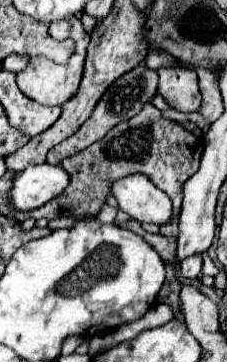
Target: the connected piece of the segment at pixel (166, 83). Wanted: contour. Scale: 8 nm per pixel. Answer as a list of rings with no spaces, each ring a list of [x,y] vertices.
[[[183,67],[159,69],[159,95],[169,103],[169,107],[193,113],[201,107],[201,93],[197,87],[197,75]]]

